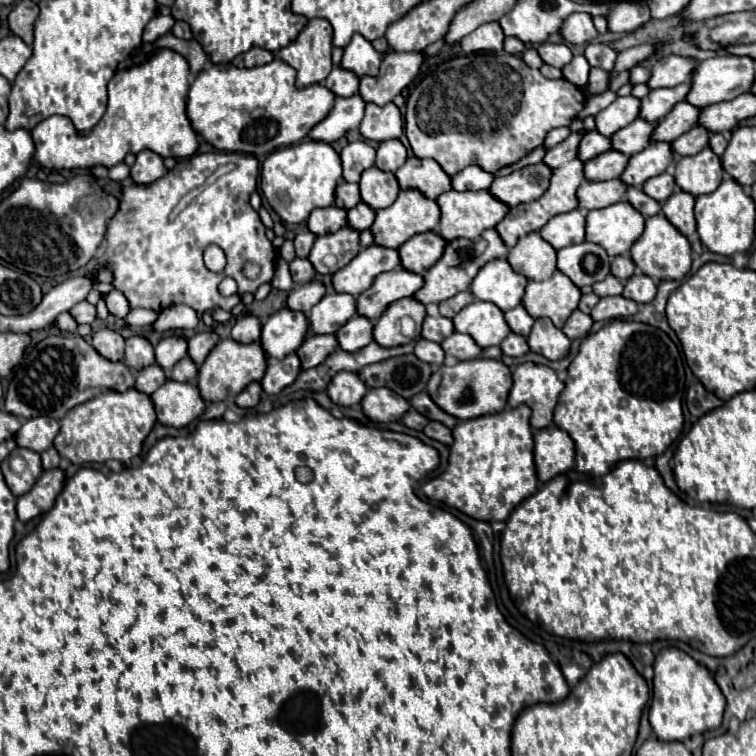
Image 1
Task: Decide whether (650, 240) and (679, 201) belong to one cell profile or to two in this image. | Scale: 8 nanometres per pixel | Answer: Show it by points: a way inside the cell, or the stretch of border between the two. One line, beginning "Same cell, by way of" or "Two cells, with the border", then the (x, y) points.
Two cells, with the border (661, 211), (666, 215), (666, 218), (668, 218), (668, 220), (682, 234), (684, 234), (684, 236), (687, 236), (690, 239)

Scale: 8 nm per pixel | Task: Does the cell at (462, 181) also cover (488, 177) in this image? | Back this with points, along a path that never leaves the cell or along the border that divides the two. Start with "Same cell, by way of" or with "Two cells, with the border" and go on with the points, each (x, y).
Same cell, by way of (474, 176)

